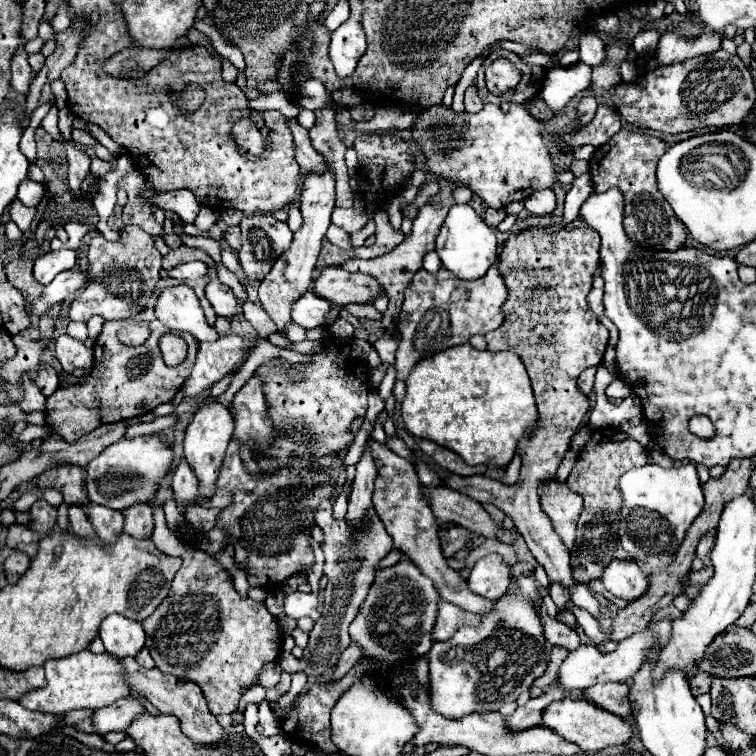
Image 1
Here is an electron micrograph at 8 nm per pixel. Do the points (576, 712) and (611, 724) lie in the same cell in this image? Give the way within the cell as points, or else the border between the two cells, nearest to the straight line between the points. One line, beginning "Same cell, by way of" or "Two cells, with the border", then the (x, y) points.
Same cell, by way of (593, 716)

